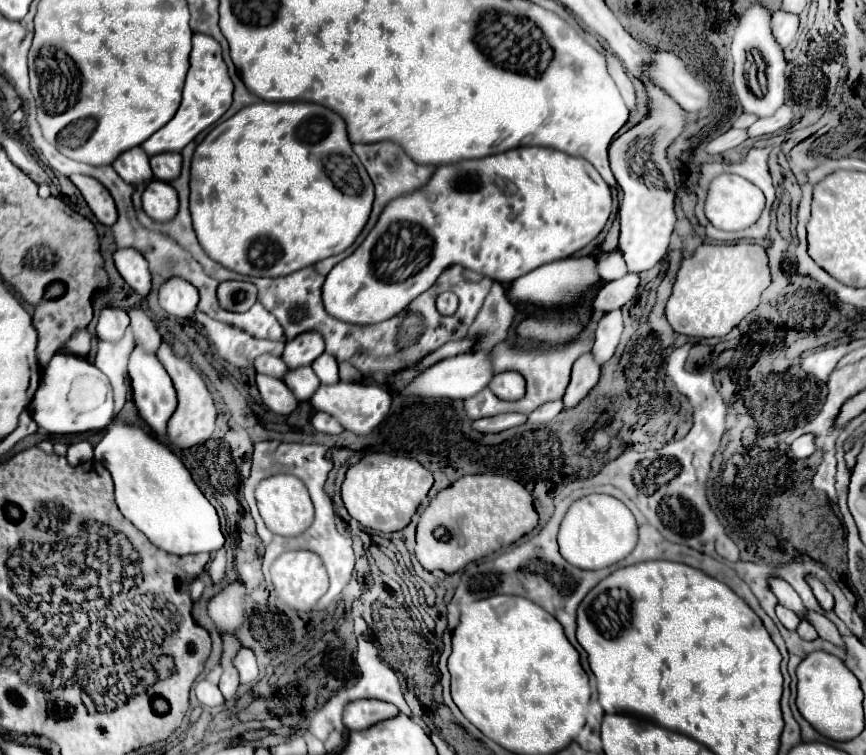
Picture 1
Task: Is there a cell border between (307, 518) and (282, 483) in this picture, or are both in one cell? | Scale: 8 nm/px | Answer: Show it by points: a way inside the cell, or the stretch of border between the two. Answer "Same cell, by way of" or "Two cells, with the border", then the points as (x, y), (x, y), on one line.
Same cell, by way of (294, 524)

